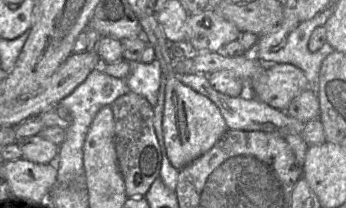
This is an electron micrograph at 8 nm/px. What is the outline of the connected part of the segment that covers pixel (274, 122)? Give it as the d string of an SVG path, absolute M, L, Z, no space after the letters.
M194 72L187 74L178 74L178 76L175 76L175 78L184 85L209 98L219 108L228 129L243 131L263 131L280 135L289 144L296 156L299 165L303 169L306 152L309 148L308 144L303 138L303 130L306 123L294 117L291 117L284 111L275 109L268 104L258 100L253 96L253 94L231 97L229 95L220 93L210 85L207 74Z

